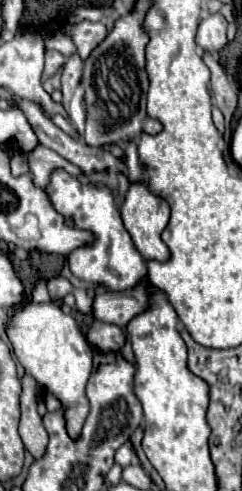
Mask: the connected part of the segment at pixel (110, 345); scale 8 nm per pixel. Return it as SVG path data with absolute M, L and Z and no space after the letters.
M94 321L86 339L96 351L118 351L124 345L124 331L116 325Z

